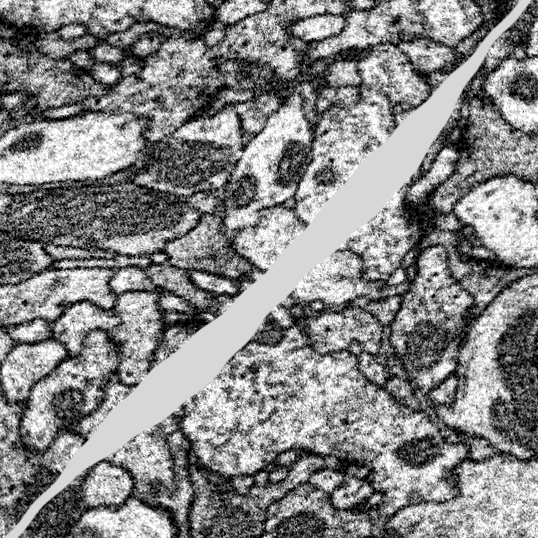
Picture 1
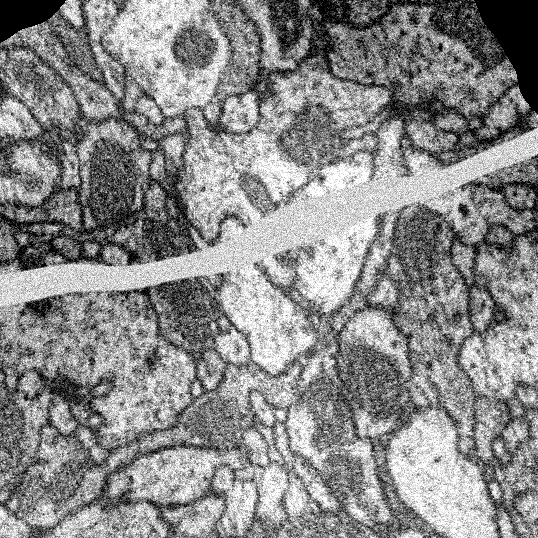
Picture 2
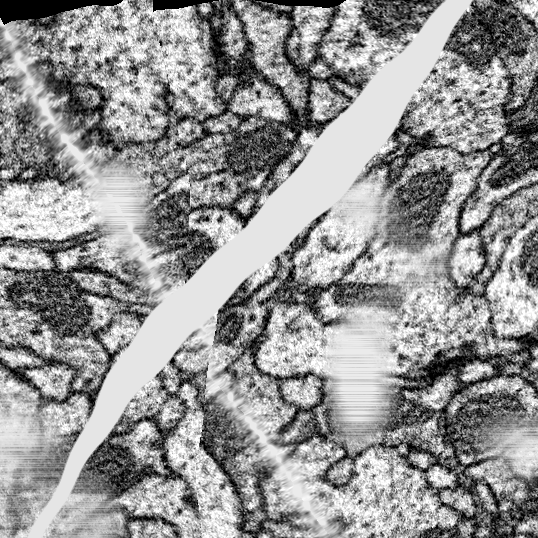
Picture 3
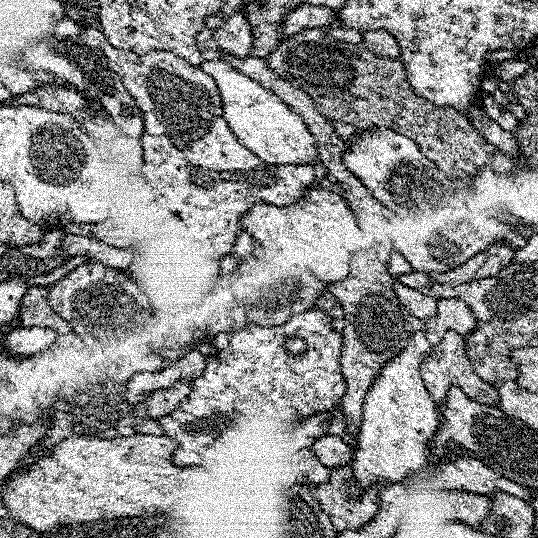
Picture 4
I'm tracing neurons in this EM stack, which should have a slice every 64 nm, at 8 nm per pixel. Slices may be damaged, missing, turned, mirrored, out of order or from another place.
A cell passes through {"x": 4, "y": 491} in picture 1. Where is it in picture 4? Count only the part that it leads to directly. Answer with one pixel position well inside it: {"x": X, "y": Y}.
{"x": 511, "y": 518}

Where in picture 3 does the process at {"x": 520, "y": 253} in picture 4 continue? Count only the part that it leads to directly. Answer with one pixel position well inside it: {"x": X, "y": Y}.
{"x": 31, "y": 258}

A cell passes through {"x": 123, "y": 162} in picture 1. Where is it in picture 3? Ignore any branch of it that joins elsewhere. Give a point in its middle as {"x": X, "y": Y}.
{"x": 44, "y": 212}

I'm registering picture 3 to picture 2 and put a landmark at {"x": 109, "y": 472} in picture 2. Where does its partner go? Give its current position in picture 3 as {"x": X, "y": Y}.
{"x": 239, "y": 534}

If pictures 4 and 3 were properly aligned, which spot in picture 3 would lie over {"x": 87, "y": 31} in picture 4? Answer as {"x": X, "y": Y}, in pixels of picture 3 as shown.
{"x": 521, "y": 135}

